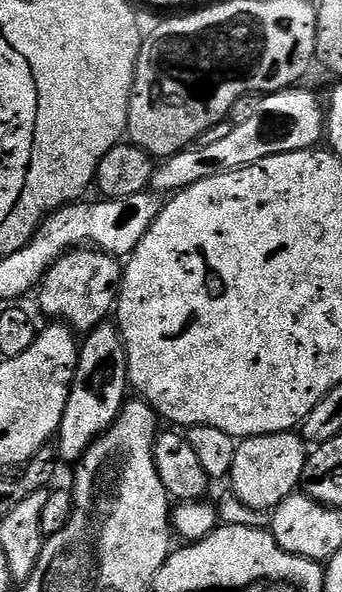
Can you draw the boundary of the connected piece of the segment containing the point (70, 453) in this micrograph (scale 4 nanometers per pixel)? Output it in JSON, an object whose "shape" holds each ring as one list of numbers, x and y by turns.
{"shape":[[113,322,100,324,95,331,89,332,81,340,78,348,78,364,74,380,68,393,68,405,64,409,64,417,58,426,56,436,56,455,70,465,77,464,83,453,109,429,122,411,123,403,127,402,128,380,126,378,126,350,122,344,122,335]]}

